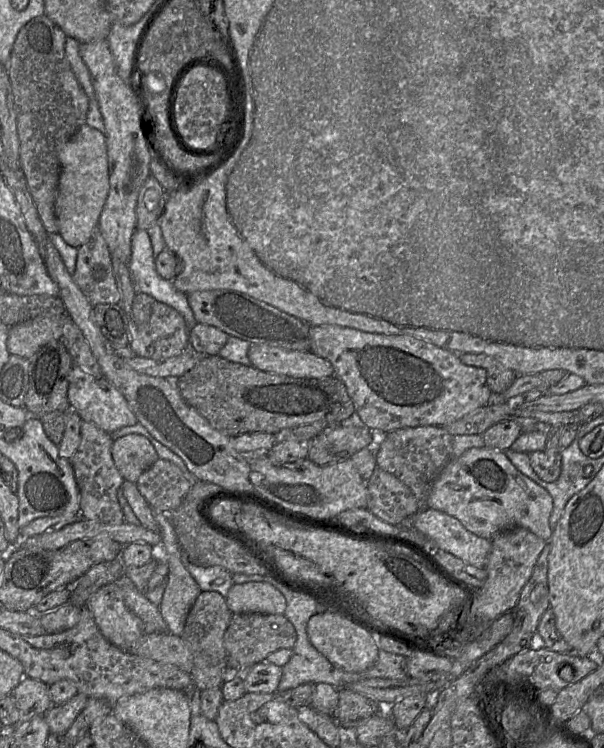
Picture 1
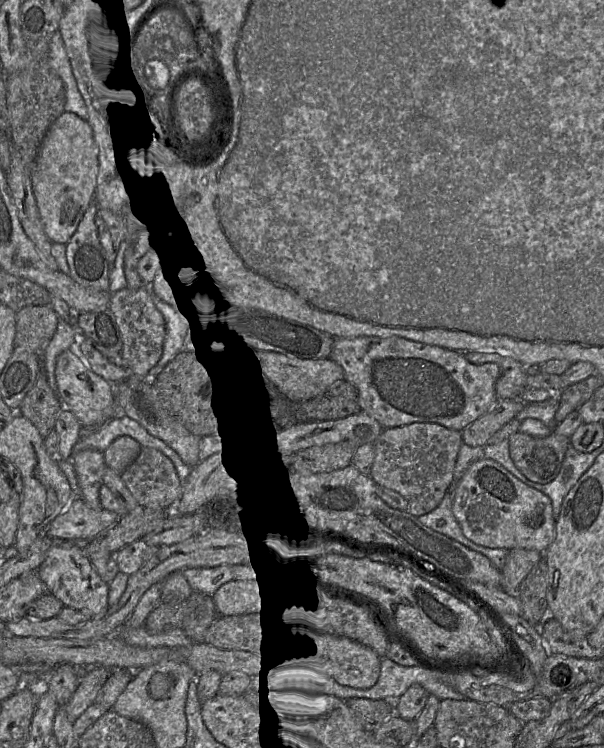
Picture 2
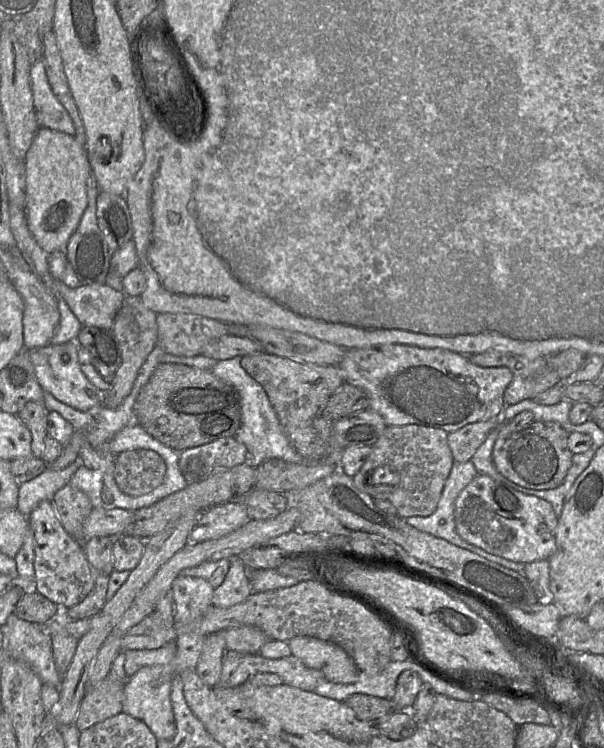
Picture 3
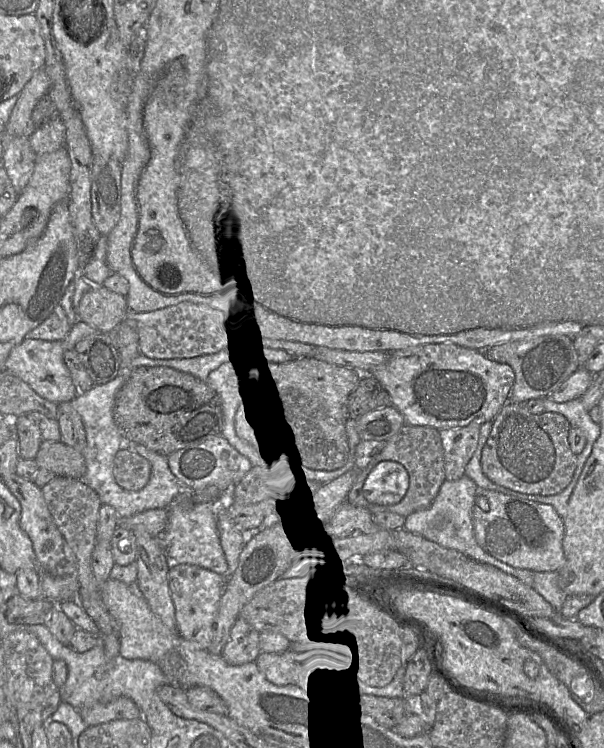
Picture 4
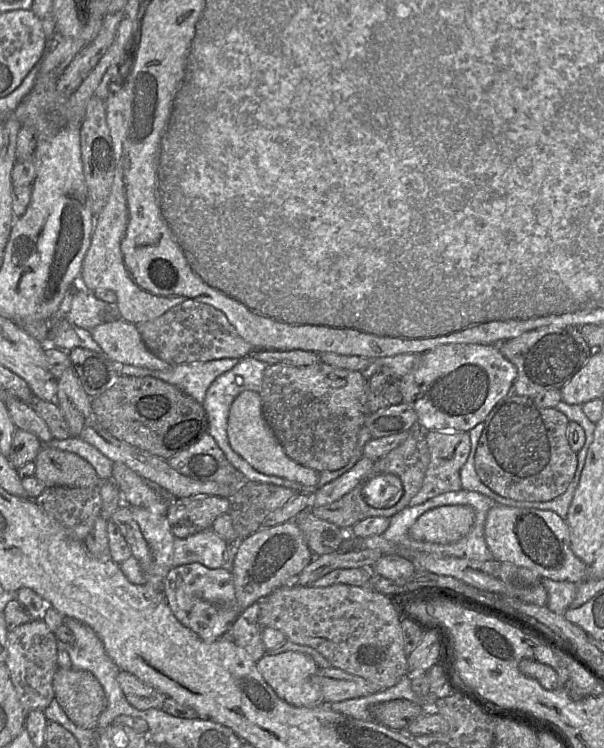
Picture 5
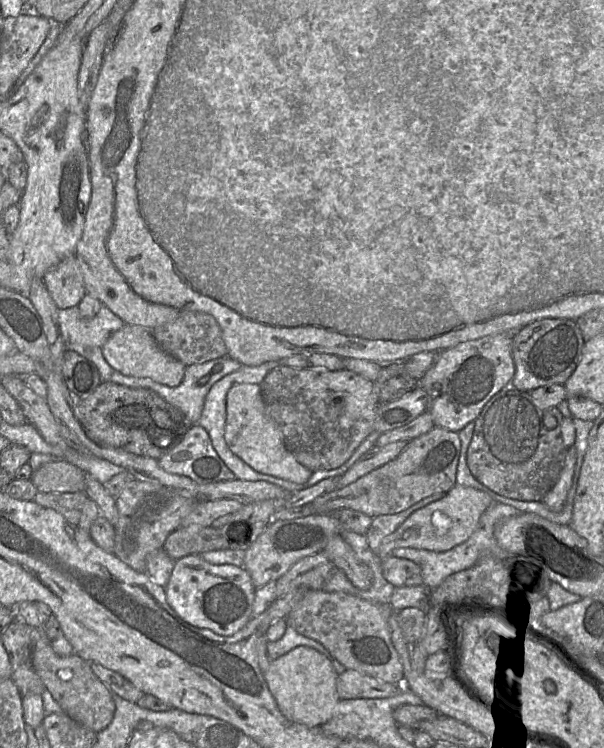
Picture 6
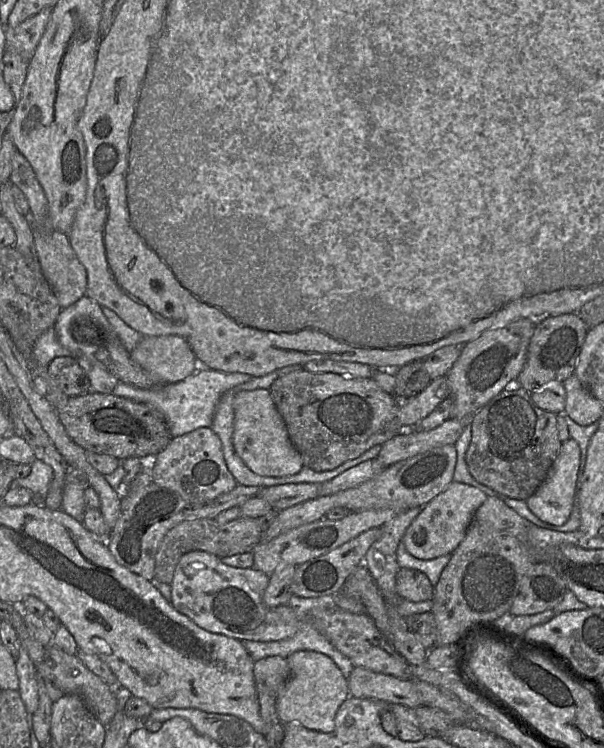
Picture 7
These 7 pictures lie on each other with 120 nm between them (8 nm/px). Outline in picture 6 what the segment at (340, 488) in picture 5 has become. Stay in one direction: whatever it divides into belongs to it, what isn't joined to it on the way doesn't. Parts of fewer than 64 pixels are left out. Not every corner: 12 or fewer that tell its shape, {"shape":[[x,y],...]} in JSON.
{"shape":[[408,442],[368,450],[338,477],[337,489],[348,486],[396,459]]}

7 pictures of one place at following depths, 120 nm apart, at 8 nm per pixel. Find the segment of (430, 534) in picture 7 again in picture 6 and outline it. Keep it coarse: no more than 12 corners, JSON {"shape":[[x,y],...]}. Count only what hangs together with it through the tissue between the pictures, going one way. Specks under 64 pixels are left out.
{"shape":[[456,484],[378,549],[435,552],[464,543],[492,503]]}

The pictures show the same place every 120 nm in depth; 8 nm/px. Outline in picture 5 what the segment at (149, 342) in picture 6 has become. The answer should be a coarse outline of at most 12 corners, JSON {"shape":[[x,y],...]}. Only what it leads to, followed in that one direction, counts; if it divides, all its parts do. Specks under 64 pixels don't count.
{"shape":[[121,318],[90,333],[119,364],[159,371],[175,366],[150,352],[137,325]]}

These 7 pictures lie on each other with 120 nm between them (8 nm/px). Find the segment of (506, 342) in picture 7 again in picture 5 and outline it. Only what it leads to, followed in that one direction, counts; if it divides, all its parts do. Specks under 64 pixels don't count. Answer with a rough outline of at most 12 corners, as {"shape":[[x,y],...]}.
{"shape":[[446,344],[398,378],[423,431],[484,423],[513,391],[498,345]]}

